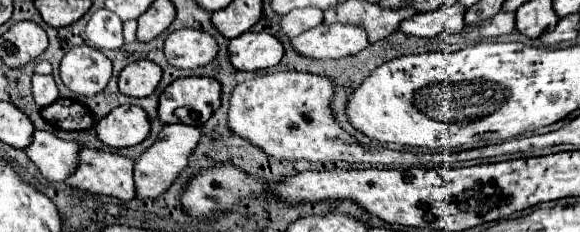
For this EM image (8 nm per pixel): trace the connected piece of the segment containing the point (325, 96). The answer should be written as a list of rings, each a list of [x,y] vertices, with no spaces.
[[[278,71],[268,75],[258,75],[246,83],[240,83],[230,97],[228,109],[228,127],[234,135],[250,141],[252,145],[260,147],[266,155],[278,159],[306,159],[306,161],[346,161],[346,163],[370,163],[370,165],[384,165],[384,167],[438,167],[440,155],[414,155],[414,153],[400,153],[390,149],[372,149],[358,145],[346,131],[342,131],[332,113],[330,113],[330,97],[334,93],[334,85],[328,77],[312,75],[312,73],[296,73],[296,71]]]

